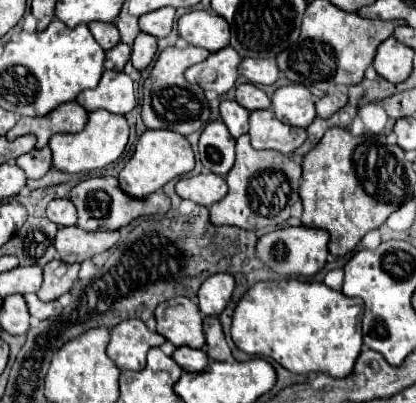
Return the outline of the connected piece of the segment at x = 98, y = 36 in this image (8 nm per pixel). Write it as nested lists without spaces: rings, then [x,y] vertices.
[[[93,21],[89,23],[89,29],[95,37],[95,41],[105,49],[109,51],[111,47],[115,47],[119,43],[119,31],[113,23],[101,23],[101,21]]]

